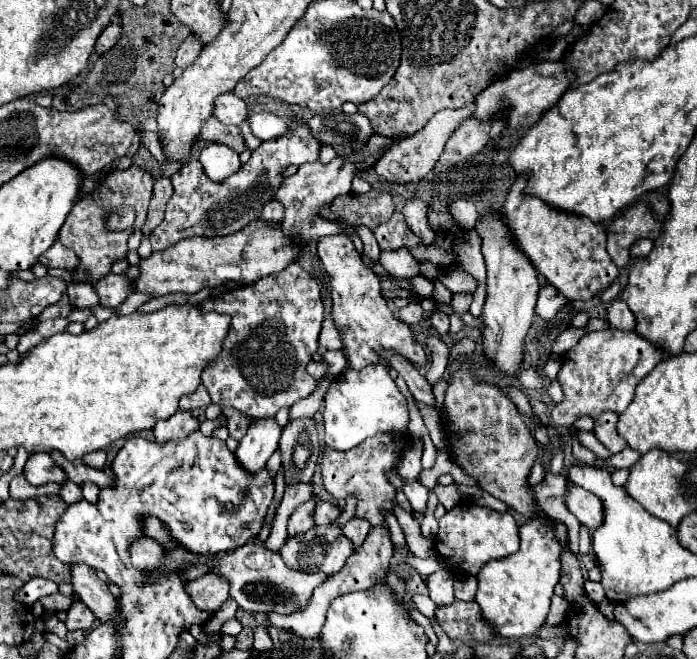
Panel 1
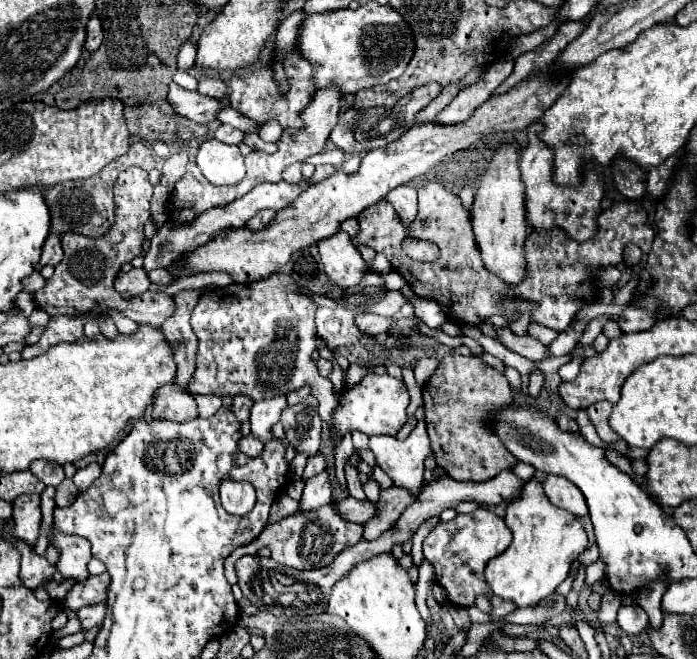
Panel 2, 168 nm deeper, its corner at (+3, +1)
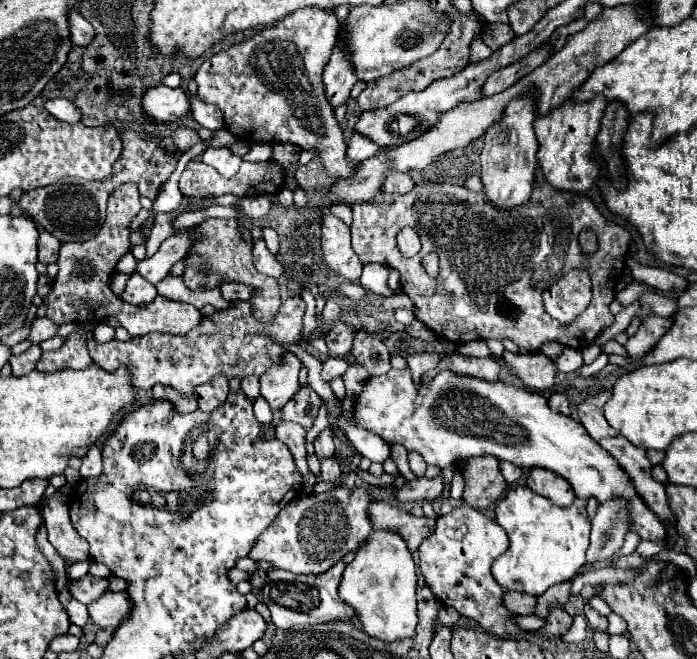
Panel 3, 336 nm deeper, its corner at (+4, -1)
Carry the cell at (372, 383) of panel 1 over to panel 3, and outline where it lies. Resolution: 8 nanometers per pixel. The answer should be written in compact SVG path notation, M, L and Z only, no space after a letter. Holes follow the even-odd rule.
M406 368L406 370L392 370L382 376L368 378L354 406L354 418L360 428L366 428L378 434L384 442L404 444L408 450L416 450L418 454L422 454L426 464L434 464L440 468L454 466L462 456L484 456L484 454L492 454L498 460L508 460L520 468L546 468L566 478L578 498L584 498L584 500L596 498L598 504L614 498L622 498L628 504L628 528L636 532L642 540L662 542L666 538L664 524L640 498L640 494L632 484L632 478L618 464L618 460L608 450L604 450L592 436L588 436L588 432L580 422L574 422L572 418L550 410L548 400L540 394L532 394L524 388L504 384L504 382L472 380L472 378L456 376L454 372L444 372L444 370L436 374L430 386L414 388L410 372Z

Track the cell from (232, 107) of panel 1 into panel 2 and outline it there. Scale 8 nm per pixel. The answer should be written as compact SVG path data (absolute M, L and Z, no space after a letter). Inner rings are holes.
M175 82L169 84L167 100L179 116L183 116L187 120L193 120L193 122L199 122L199 124L213 122L215 114L223 108L221 100L203 96L199 92L189 92L189 90L177 86Z

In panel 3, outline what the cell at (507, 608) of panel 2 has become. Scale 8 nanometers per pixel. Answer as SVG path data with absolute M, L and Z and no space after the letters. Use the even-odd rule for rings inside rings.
M504 592L502 604L512 614L532 614L536 598L534 596L524 596L522 592Z

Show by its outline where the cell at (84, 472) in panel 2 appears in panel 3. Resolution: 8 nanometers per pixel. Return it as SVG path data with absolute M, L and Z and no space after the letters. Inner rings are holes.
M92 444L88 454L82 458L80 476L86 480L86 478L96 478L100 472L102 472L102 452L98 444Z

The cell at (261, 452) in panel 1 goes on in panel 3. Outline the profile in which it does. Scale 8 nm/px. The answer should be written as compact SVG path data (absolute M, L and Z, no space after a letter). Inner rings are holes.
M292 352L284 354L284 360L276 368L270 368L260 380L260 396L270 404L272 410L282 408L298 390L298 370L303 364Z

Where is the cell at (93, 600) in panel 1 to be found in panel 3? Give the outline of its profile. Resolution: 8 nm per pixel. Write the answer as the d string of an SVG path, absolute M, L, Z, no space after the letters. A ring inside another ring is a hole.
M62 494L50 496L44 506L42 514L46 520L46 530L48 530L48 540L56 548L56 552L66 560L66 562L84 562L90 560L88 554L88 542L78 536L78 532L70 524L68 516L68 498Z

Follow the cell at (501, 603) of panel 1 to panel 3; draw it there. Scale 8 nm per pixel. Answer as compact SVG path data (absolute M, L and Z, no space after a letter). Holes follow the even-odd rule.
M518 486L496 506L496 522L506 530L510 548L492 562L492 576L508 592L538 596L550 586L570 580L586 562L590 522L586 502L576 498L570 508L560 508L528 486Z

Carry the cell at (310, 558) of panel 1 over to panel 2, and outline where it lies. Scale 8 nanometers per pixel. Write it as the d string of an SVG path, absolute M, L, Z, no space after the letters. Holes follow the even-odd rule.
M331 502L331 504L319 506L317 510L309 510L305 514L297 512L293 516L283 518L281 522L267 524L263 528L263 532L259 534L259 538L251 542L253 546L251 546L251 552L247 552L247 554L257 554L257 550L261 550L261 548L269 548L271 558L289 568L313 570L313 568L329 566L341 550L357 544L363 538L363 526L345 522L341 518L341 514L337 514L337 510L333 510L333 506L335 504Z

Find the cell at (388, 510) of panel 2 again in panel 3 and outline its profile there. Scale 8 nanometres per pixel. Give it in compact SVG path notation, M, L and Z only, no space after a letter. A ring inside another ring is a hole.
M414 478L412 482L406 482L402 488L396 490L396 500L406 504L406 502L422 502L422 500L436 500L442 492L442 478Z

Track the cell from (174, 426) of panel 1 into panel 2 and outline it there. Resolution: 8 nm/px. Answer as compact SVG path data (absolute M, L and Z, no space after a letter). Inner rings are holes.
M177 384L161 386L161 390L157 390L157 402L153 402L153 416L169 418L175 422L189 420L189 418L197 416L195 398L187 392L183 392Z

